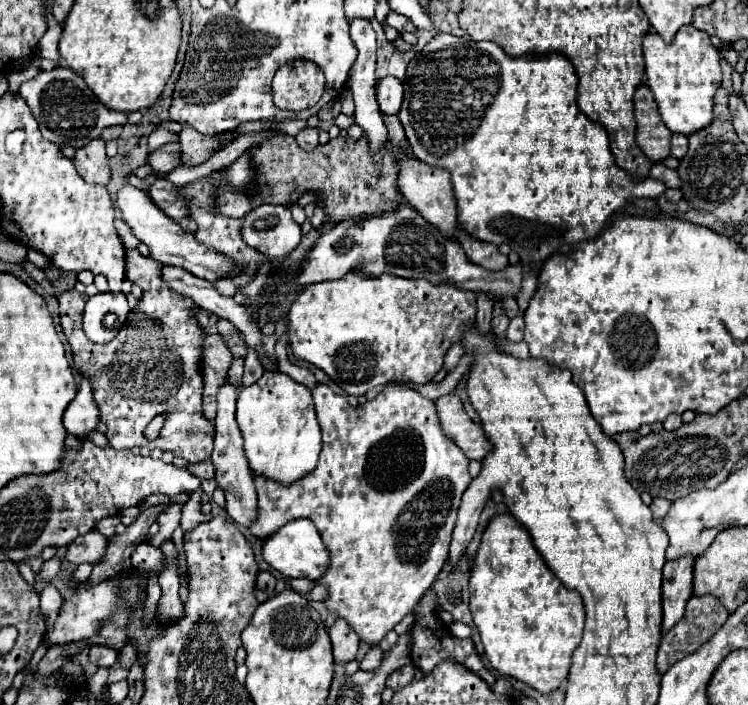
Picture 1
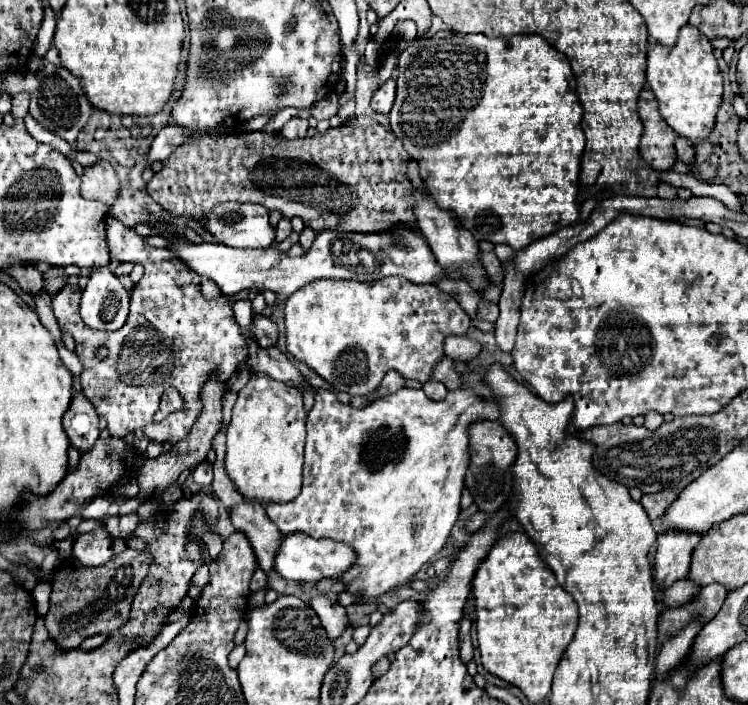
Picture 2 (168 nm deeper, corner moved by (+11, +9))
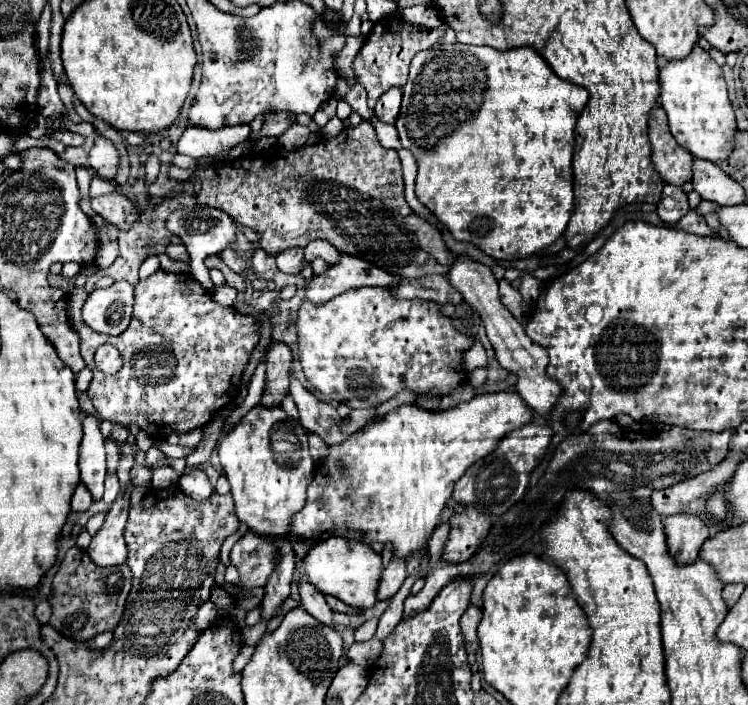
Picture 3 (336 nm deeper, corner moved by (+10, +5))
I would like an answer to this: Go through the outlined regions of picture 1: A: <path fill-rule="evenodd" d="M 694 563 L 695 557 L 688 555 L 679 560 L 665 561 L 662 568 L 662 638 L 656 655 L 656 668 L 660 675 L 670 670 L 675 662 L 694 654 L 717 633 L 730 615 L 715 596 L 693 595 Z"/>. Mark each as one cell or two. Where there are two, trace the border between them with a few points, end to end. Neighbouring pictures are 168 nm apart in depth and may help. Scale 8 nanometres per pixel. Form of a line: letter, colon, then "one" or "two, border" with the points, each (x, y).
A: two, border (694, 595), (686, 602), (682, 616), (662, 635)

